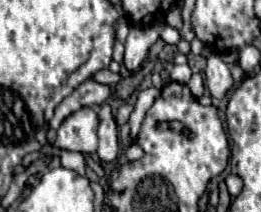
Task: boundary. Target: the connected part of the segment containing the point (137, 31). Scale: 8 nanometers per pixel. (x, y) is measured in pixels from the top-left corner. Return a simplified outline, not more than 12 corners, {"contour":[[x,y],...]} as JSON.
{"contour":[[133,25],[125,41],[125,67],[135,73],[151,45],[181,41],[179,29]]}

